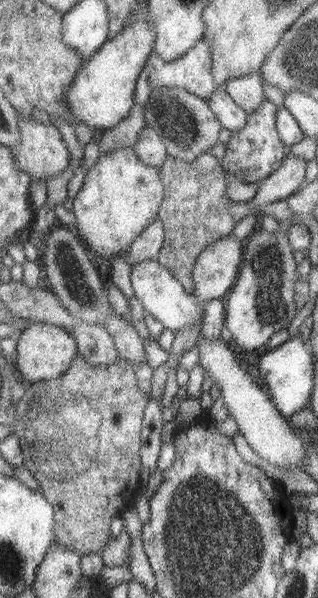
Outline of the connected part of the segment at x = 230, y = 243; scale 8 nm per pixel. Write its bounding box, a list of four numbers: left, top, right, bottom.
[193,237,246,302]

